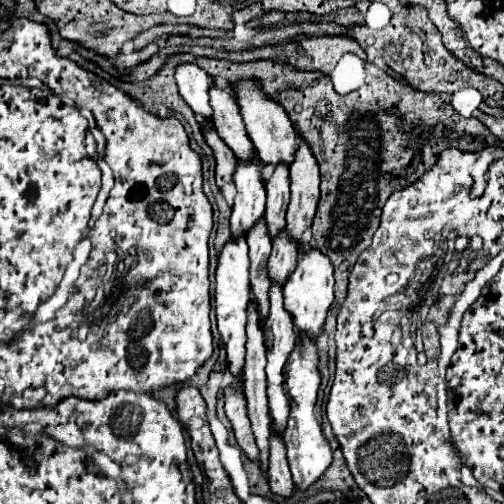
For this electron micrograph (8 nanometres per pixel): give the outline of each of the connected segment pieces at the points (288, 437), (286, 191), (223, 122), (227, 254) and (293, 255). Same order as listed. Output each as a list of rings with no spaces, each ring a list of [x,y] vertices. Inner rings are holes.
[[[308,346],[308,350],[294,350],[284,366],[284,386],[292,408],[288,418],[288,428],[284,432],[284,444],[288,450],[288,462],[290,462],[294,486],[300,490],[308,490],[326,472],[326,468],[332,462],[330,444],[324,438],[320,422],[316,420],[316,414],[314,414],[316,392],[320,386],[320,374],[318,374],[316,362],[318,362],[318,350],[316,346]]]
[[[276,166],[272,178],[266,182],[266,226],[268,226],[268,234],[274,240],[280,230],[284,230],[286,226],[286,208],[290,202],[290,178],[288,178],[288,168],[286,166]]]
[[[212,86],[210,90],[210,106],[214,108],[214,122],[218,136],[228,144],[228,148],[234,152],[234,156],[240,162],[250,162],[256,158],[256,150],[246,134],[240,108],[226,90],[220,90],[218,86]]]
[[[234,238],[224,246],[218,268],[216,268],[216,318],[218,318],[218,332],[222,342],[226,344],[226,364],[234,376],[240,376],[244,370],[244,354],[246,354],[246,310],[250,302],[250,278],[248,278],[248,244],[246,238],[236,242]]]
[[[282,232],[276,242],[272,242],[272,254],[268,260],[268,278],[270,282],[276,282],[284,286],[292,270],[298,262],[298,246],[294,242],[288,242],[288,236]]]

